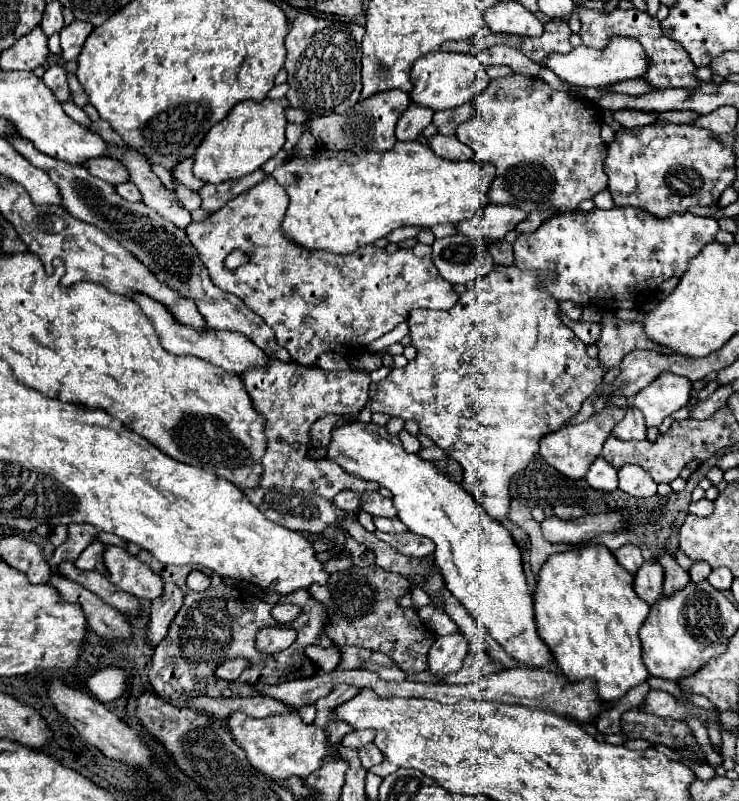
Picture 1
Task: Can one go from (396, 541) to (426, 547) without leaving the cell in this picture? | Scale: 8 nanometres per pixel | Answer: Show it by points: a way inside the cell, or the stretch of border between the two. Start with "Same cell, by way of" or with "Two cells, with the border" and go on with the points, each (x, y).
Same cell, by way of (399, 545), (416, 552)

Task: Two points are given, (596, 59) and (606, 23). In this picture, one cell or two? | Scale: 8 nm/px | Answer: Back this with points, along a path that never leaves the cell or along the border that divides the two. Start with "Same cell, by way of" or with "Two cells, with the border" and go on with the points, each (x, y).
Two cells, with the border (584, 45), (588, 48), (603, 50), (603, 47), (608, 45), (608, 42), (612, 39), (612, 36), (635, 38), (644, 47), (651, 60), (645, 79)

